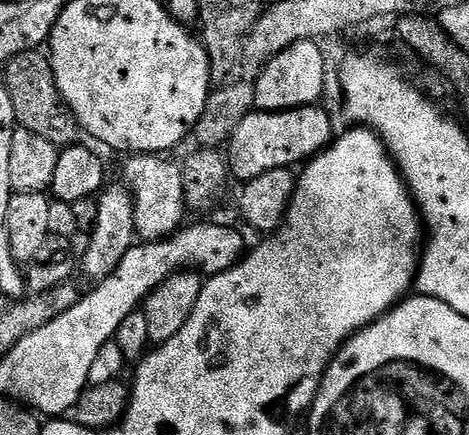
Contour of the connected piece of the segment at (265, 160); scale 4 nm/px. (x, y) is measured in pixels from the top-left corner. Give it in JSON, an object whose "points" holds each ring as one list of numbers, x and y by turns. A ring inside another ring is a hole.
{"points":[[319,105,297,106,294,109,254,110,242,120,231,135,226,156,231,175,240,182,257,178,263,172,289,169,315,157,334,140,334,120]]}

